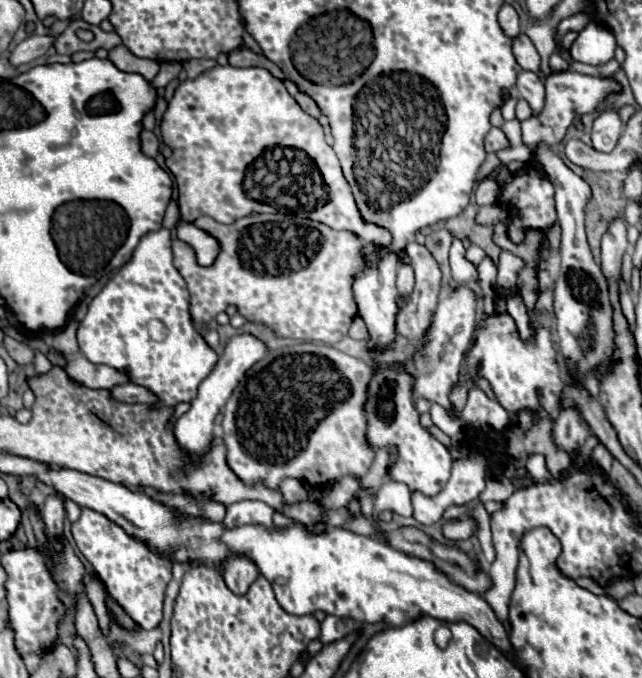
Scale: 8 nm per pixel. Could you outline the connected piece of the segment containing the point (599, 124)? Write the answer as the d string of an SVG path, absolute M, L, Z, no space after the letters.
M602 110L594 120L592 148L598 152L612 152L622 134L622 122L614 110Z

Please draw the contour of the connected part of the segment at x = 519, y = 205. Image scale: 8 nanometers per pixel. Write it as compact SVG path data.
M528 166L524 172L514 174L512 180L508 184L504 184L500 188L500 202L508 208L514 208L518 212L518 216L514 218L512 226L510 226L510 238L514 242L520 242L524 236L524 228L532 226L532 228L540 228L546 230L554 220L556 220L556 210L554 210L554 186L548 180L548 176L536 168L536 166Z

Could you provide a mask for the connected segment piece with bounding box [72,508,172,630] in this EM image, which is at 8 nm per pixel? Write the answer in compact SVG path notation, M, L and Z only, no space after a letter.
M82 510L82 516L72 524L72 534L80 552L94 566L96 574L104 582L110 596L124 608L124 612L136 622L138 628L152 630L162 620L166 588L172 580L172 564L166 556L158 556L146 542L126 534L104 514L94 510Z

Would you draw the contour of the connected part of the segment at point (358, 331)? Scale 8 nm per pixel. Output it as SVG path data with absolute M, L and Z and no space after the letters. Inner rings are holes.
M356 316L356 318L354 318L354 322L352 322L352 326L350 326L348 336L350 336L350 338L354 338L354 340L366 340L366 338L368 338L368 330L366 330L366 326L364 326L364 322L362 322L362 318L360 318L360 316Z

